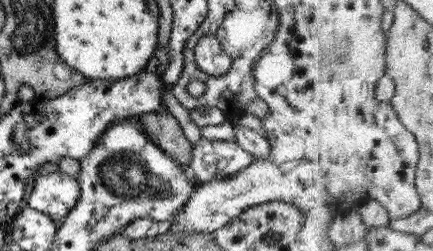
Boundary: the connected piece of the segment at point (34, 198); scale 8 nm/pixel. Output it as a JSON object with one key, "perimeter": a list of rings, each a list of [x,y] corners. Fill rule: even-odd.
{"perimeter":[[[59,168],[54,173],[48,173],[48,175],[36,174],[30,180],[33,187],[32,191],[30,191],[30,196],[26,199],[26,206],[46,215],[52,222],[60,223],[62,219],[66,218],[66,214],[70,212],[70,209],[74,207],[76,200],[78,200],[76,180],[66,176],[66,174],[62,174]]]}

